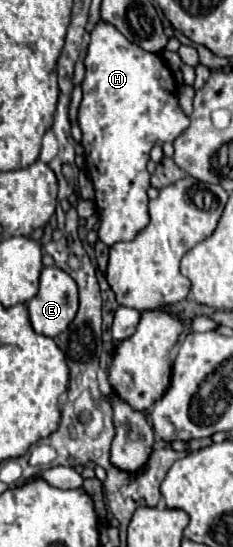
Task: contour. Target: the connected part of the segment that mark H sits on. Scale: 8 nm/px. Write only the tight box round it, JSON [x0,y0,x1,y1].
[78,22,190,246]

